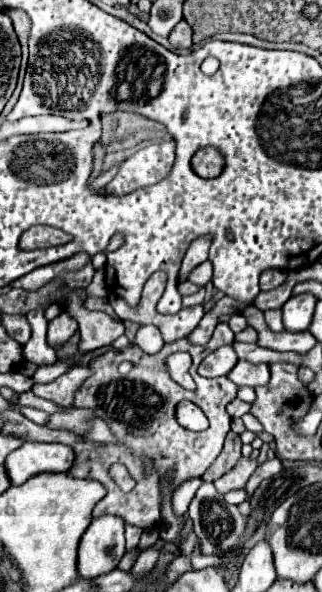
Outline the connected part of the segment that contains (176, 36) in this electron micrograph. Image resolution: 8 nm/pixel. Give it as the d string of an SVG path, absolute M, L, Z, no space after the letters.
M186 20L178 22L178 26L170 32L168 40L174 48L190 48L192 46L192 28L186 24Z

